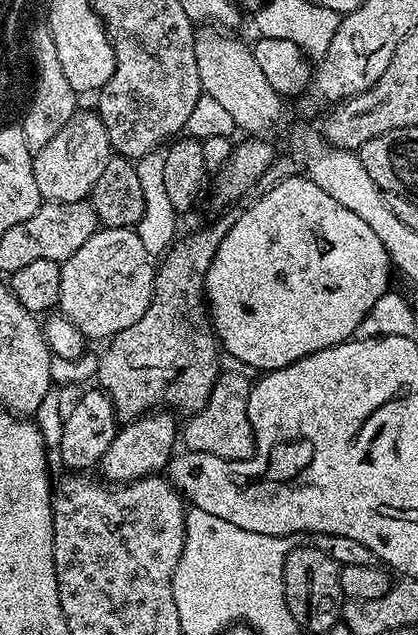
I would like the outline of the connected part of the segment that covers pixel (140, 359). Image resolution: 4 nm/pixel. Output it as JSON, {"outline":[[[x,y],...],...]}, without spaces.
{"outline":[[[231,209],[216,215],[219,216],[212,223],[188,235],[180,234],[167,248],[161,259],[163,264],[160,262],[155,272],[155,288],[145,317],[129,325],[129,329],[121,329],[121,333],[112,335],[104,346],[108,347],[98,356],[98,386],[111,398],[116,420],[139,419],[158,408],[170,387],[170,406],[176,412],[201,410],[205,401],[209,401],[209,393],[213,393],[213,385],[221,374],[221,344],[205,298],[207,270],[213,265],[213,257],[225,233],[229,233],[237,218]]]}

